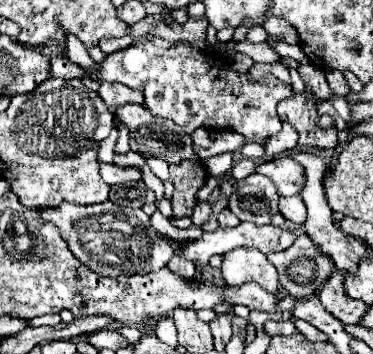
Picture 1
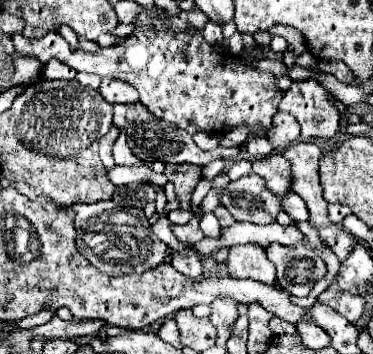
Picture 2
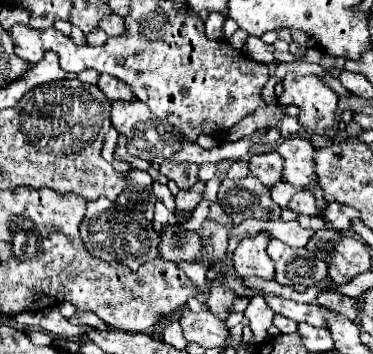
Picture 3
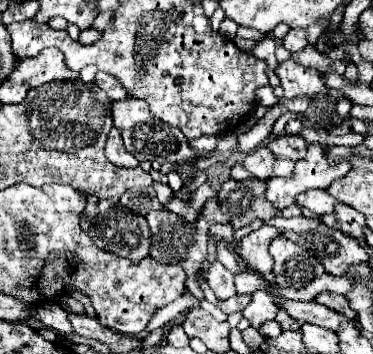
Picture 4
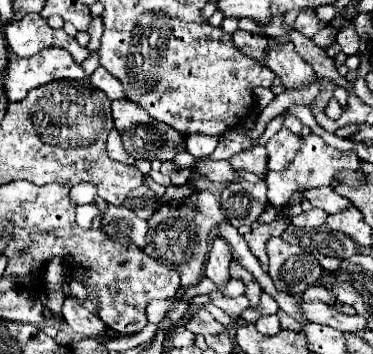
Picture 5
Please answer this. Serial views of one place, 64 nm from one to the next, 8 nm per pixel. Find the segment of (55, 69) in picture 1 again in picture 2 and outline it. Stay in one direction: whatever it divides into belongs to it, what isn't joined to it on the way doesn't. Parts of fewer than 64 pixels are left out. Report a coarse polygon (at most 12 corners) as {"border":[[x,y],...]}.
{"border":[[50,58],[42,68],[42,78],[72,80],[76,70]]}

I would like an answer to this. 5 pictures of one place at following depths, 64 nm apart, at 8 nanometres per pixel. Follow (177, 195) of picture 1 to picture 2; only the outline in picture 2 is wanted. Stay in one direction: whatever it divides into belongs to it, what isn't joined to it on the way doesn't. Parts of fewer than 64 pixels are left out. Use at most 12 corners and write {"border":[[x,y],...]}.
{"border":[[166,164],[180,210],[190,210],[190,196],[202,180],[202,166]]}

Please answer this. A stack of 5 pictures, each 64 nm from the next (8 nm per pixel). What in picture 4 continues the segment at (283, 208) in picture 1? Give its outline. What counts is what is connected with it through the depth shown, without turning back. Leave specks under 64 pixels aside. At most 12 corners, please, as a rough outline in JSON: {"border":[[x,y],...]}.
{"border":[[326,190],[296,196],[296,206],[318,216],[332,212],[336,200]]}

